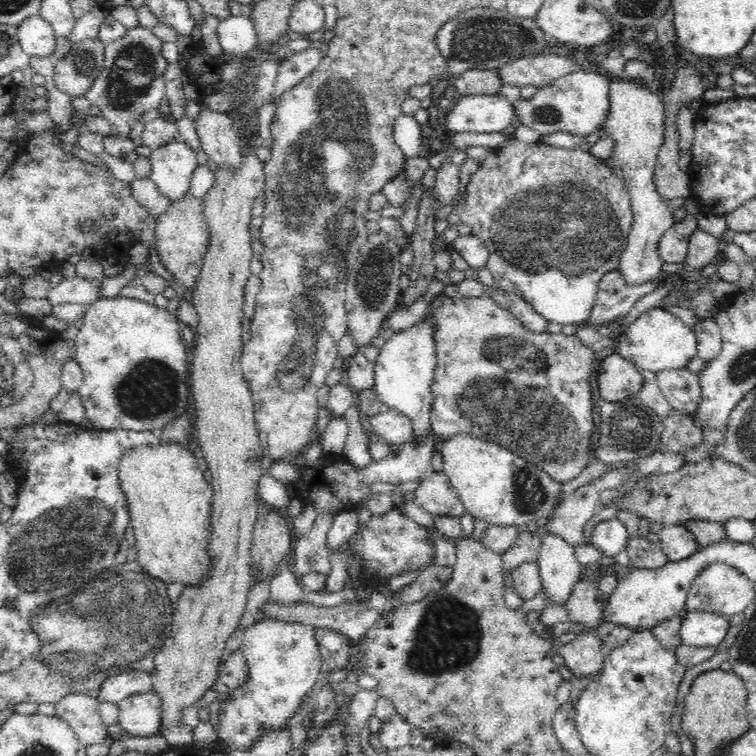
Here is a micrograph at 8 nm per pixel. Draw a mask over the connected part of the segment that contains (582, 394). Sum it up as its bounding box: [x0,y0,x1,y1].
[427,293,597,482]

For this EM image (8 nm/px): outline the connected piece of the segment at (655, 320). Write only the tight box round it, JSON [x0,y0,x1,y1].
[623,307,698,374]

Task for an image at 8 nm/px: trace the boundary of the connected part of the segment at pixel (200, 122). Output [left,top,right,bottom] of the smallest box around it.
[192,105,239,166]

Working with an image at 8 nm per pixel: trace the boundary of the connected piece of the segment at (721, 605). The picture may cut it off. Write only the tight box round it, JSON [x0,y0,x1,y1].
[686,561,755,615]

